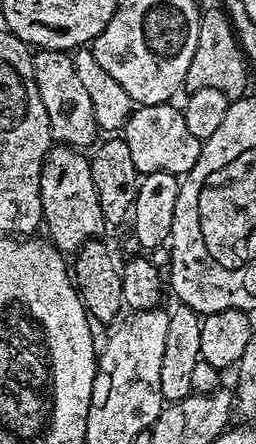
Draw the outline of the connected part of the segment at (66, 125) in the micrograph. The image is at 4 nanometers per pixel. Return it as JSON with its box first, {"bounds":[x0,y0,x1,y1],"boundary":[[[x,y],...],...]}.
{"bounds":[32,50,98,149],"boundary":[[[40,50],[33,55],[32,65],[38,98],[42,98],[42,106],[46,106],[46,114],[50,118],[53,141],[56,144],[66,144],[69,148],[91,149],[98,137],[94,106],[78,79],[78,70],[74,68],[72,56],[58,50]]]}

